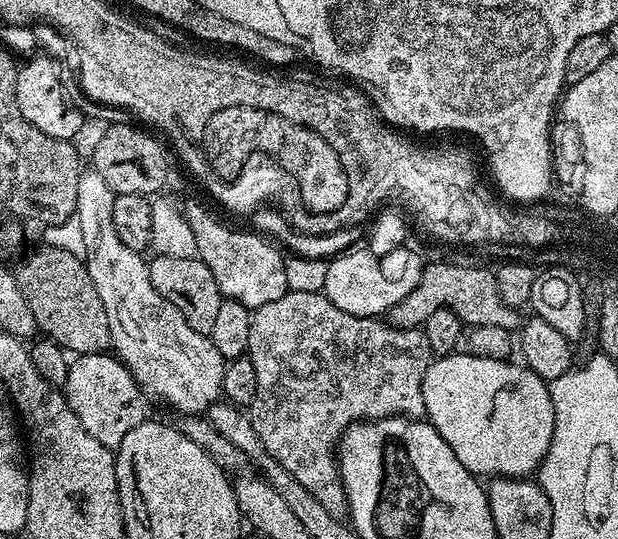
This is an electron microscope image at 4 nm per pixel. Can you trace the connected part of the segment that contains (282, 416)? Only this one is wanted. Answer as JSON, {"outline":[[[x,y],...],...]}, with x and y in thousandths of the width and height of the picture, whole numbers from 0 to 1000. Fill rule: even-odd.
{"outline":[[[466,540],[445,560],[430,560],[430,568],[413,573],[405,597],[405,635],[398,659],[405,672],[411,672],[411,696],[417,699],[417,724],[411,746],[405,753],[405,774],[411,798],[430,827],[435,842],[442,844],[515,928],[524,935],[534,954],[549,961],[563,955],[563,926],[557,915],[557,896],[550,885],[547,859],[547,826],[557,800],[568,787],[586,779],[617,779],[626,772],[659,772],[680,776],[686,772],[686,748],[683,746],[683,701],[689,694],[696,670],[701,666],[696,635],[689,635],[689,620],[680,609],[639,609],[636,601],[615,590],[600,586],[574,586],[560,583],[560,575],[547,575],[540,560],[526,549],[523,540],[511,544],[482,544]]]}

